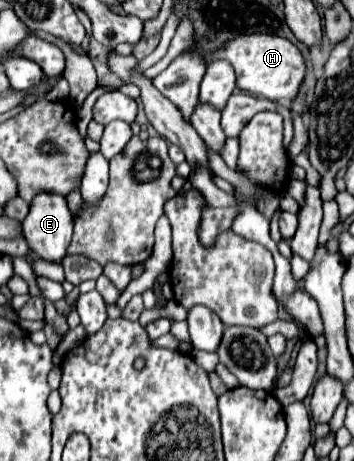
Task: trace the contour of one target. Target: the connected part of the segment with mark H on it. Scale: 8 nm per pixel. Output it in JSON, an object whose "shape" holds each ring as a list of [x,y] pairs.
{"shape":[[[254,33],[254,35],[236,37],[234,41],[226,43],[218,53],[214,53],[214,57],[210,59],[214,61],[216,57],[226,57],[226,61],[230,61],[230,65],[236,71],[238,87],[242,91],[252,93],[252,95],[262,95],[266,99],[278,99],[278,101],[292,103],[306,77],[306,61],[300,49],[288,39],[276,37],[276,35]]]}

